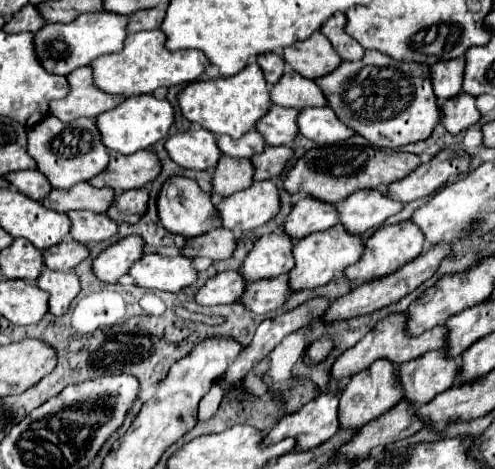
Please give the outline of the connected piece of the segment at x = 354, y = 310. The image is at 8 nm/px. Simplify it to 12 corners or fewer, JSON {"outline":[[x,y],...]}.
{"outline":[[452,245],[428,247],[404,269],[332,301],[328,321],[396,303],[426,279]]}

